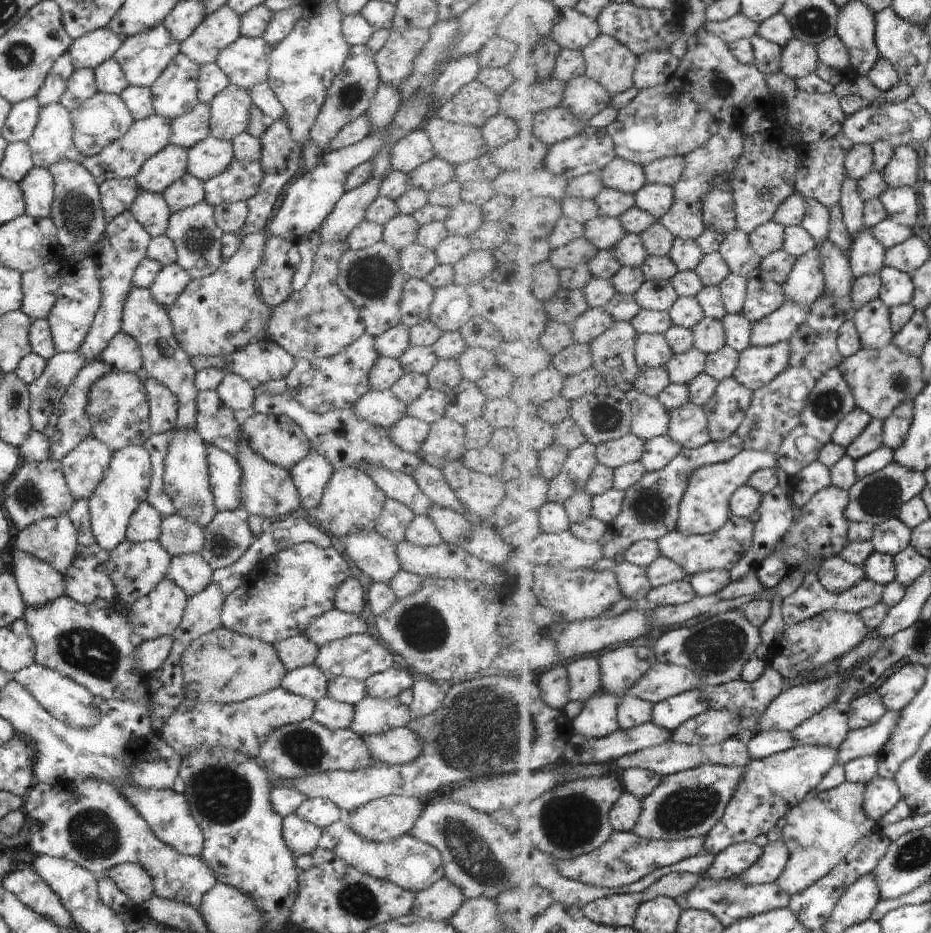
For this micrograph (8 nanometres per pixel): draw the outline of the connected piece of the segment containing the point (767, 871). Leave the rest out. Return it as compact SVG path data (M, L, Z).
M772 841L765 848L765 855L749 871L737 877L738 881L746 884L778 883L784 875L793 852L785 841Z

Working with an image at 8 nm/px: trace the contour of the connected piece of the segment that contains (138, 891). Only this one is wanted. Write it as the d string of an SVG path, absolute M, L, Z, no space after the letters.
M122 863L105 870L102 874L112 877L138 909L140 904L154 897L152 877L145 868L142 868L142 865Z

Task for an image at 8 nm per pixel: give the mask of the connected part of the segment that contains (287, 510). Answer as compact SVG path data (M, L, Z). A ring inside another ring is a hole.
M244 439L238 442L238 456L236 456L238 464L242 466L242 484L240 484L240 492L242 492L242 506L239 512L246 518L251 514L258 514L265 520L284 516L284 514L302 513L300 506L300 494L298 488L294 486L294 482L287 470L274 466L268 460L264 460L262 456L258 456Z

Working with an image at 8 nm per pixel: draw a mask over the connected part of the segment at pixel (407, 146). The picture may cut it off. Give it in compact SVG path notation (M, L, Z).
M423 128L412 129L402 140L398 140L390 152L390 164L394 170L409 174L422 164L436 157L432 142Z

